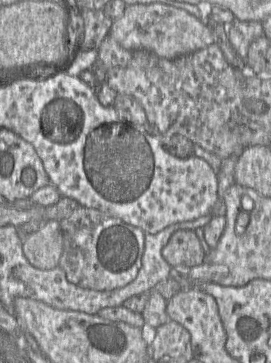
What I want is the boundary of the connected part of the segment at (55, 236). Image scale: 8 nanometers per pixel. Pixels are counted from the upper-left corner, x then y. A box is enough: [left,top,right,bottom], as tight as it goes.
[23,221,63,270]

